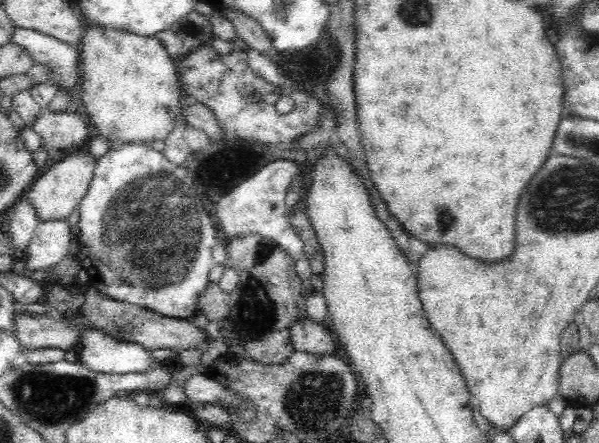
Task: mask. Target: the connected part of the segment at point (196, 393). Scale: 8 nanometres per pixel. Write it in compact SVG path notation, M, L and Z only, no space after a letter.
M205 372L189 377L184 389L189 397L189 402L204 400L205 402L214 402L225 409L229 408L227 402L233 398L229 389L225 389L217 380L207 377Z

